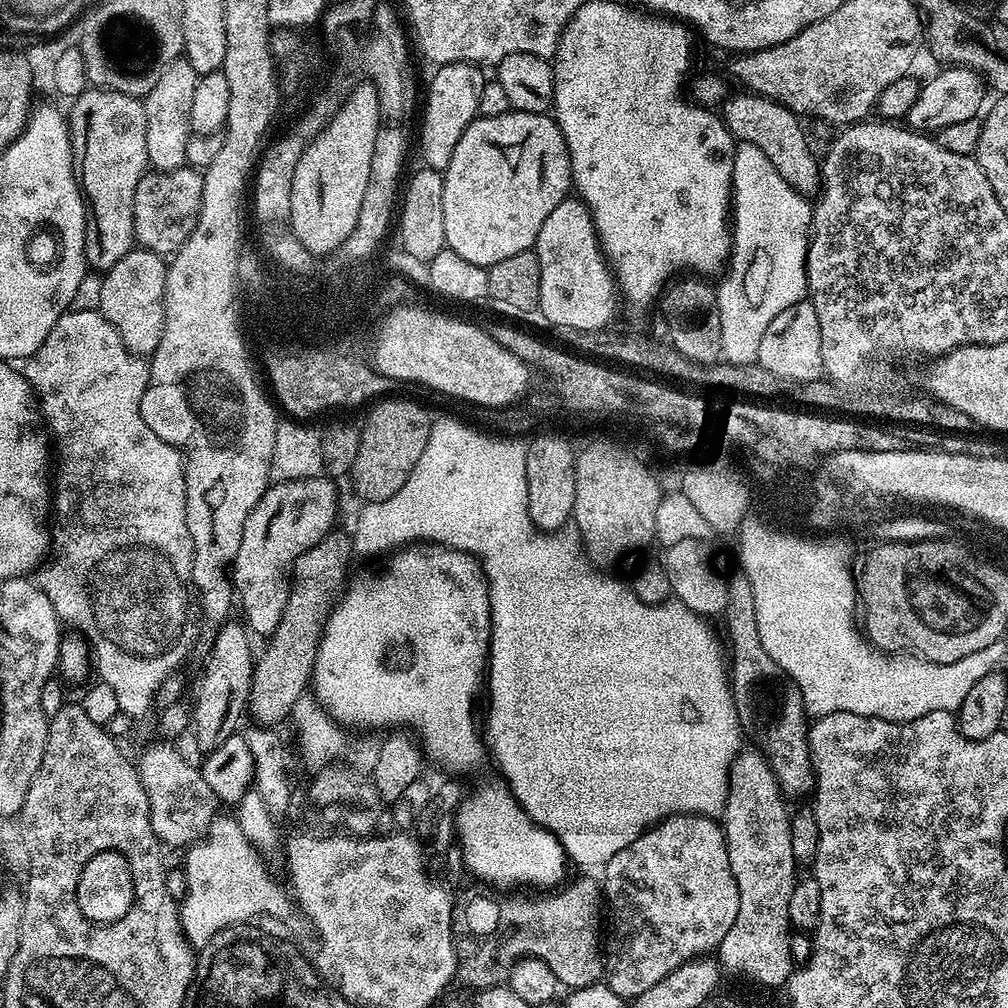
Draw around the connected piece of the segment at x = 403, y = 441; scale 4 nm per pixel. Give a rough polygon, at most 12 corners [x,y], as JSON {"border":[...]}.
{"border":[[412,400],[371,405],[350,477],[364,502],[398,494],[433,417]]}

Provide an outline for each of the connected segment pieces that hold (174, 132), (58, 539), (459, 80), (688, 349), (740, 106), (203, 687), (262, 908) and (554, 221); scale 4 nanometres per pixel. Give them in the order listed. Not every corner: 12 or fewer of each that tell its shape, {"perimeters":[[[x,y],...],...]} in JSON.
{"perimeters":[[[175,60],[143,97],[149,165],[176,170],[199,76]],[[69,310],[23,361],[38,569],[140,719],[202,629],[150,364]],[[454,61],[428,84],[420,156],[448,167],[478,116],[485,73]],[[677,279],[663,292],[669,342],[704,364],[721,359],[715,287]],[[747,90],[722,105],[724,125],[753,144],[801,194],[822,164],[801,117]],[[215,629],[191,701],[201,753],[237,735],[251,694],[250,632]],[[219,815],[184,856],[180,925],[212,932],[296,906],[237,819]],[[583,200],[538,230],[539,315],[577,334],[622,304]]]}

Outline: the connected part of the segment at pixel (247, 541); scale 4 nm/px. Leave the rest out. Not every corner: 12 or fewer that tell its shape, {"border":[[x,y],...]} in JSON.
{"border":[[319,475],[273,483],[230,575],[243,623],[272,635],[292,564],[337,527]]}

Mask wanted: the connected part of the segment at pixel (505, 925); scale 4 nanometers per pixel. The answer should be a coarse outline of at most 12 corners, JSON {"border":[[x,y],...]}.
{"border":[[602,888],[454,904],[455,981],[547,962],[575,990],[605,969]]}

